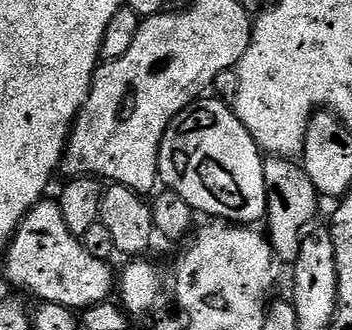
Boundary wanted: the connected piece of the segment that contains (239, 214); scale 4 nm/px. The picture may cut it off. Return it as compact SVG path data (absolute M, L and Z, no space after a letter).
M202 96L187 107L167 128L163 144L159 148L160 181L170 190L174 190L198 215L206 214L206 219L220 220L225 224L252 227L264 219L267 212L267 184L263 180L263 152L255 144L251 132L233 113L228 101Z

